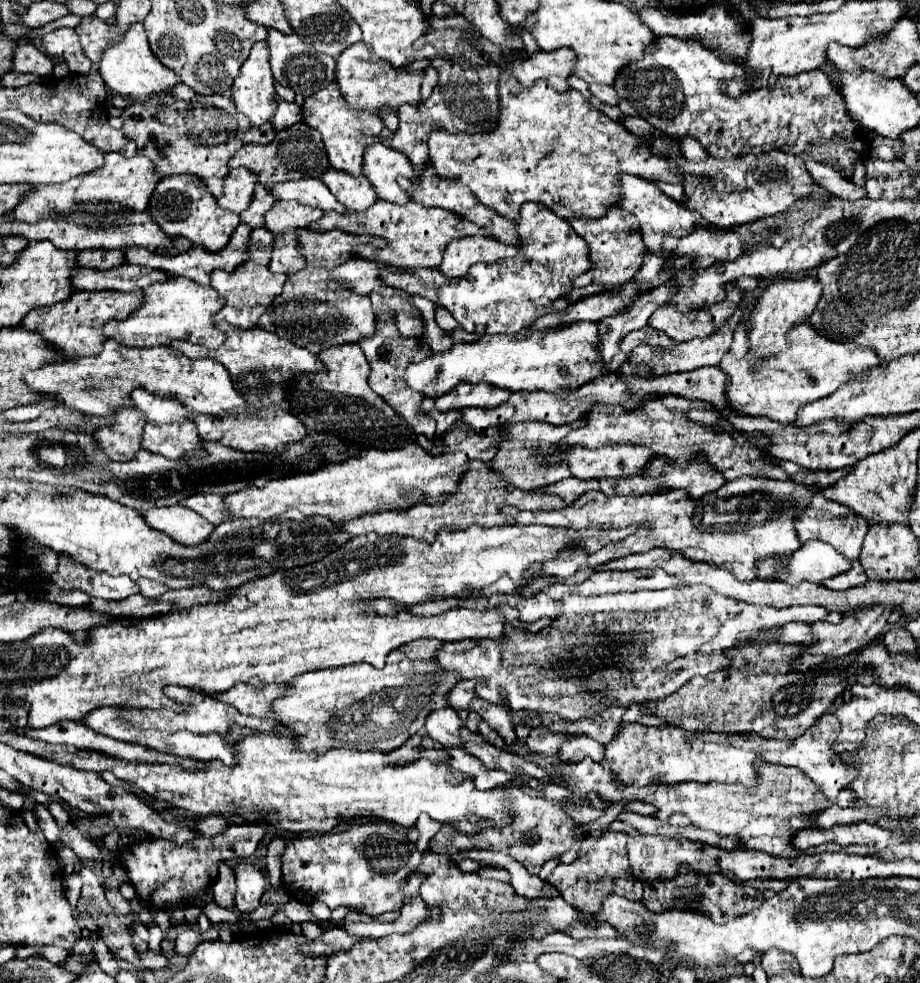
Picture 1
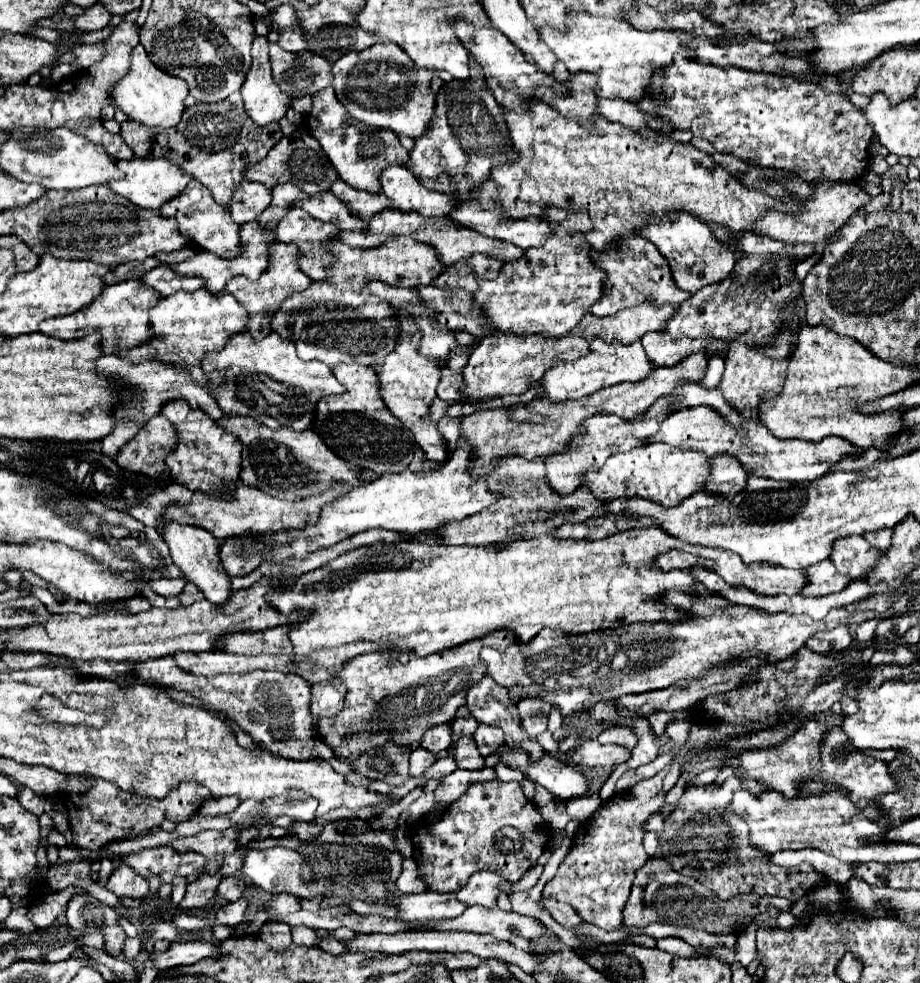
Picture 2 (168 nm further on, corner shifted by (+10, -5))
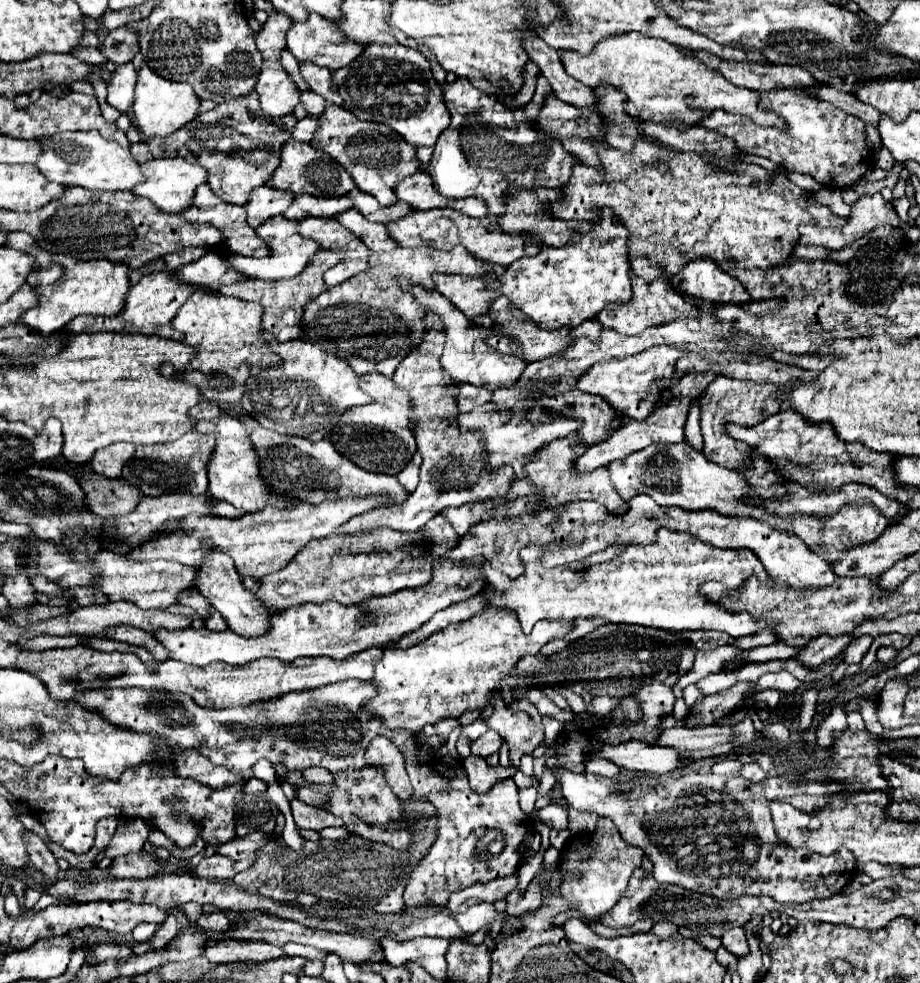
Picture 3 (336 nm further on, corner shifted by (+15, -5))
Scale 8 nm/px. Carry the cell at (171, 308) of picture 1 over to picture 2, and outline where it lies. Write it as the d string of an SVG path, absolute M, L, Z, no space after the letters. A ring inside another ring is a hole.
M206 288L194 290L194 292L176 292L168 298L162 298L150 310L150 316L152 316L152 330L158 336L154 340L150 340L148 344L128 350L130 362L134 362L134 364L140 364L142 360L162 360L168 364L184 362L190 368L194 380L198 380L198 384L206 384L206 388L216 388L216 386L224 384L222 372L204 374L202 358L206 352L222 350L232 334L246 330L250 314L246 312L246 308L242 308L242 304L238 304L238 300L234 296L230 296L230 294L216 296L216 294L208 292Z

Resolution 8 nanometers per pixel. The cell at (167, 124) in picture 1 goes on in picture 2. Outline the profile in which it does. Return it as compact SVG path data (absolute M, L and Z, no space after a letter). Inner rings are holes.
M234 92L230 98L216 104L196 104L192 112L190 110L184 112L182 122L176 128L170 130L148 128L130 120L122 124L120 134L136 156L140 158L166 156L168 160L178 164L184 172L200 180L212 192L218 204L230 202L234 188L238 188L238 184L242 184L244 180L246 168L262 160L266 152L282 138L282 130L276 124L256 126L250 120L250 116L246 116L240 92ZM158 136L164 136L164 142L168 140L168 144L158 146Z

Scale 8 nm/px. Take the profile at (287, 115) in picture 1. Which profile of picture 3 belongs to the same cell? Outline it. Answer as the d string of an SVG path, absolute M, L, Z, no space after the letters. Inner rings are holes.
M303 118L295 124L293 128L293 138L299 142L311 142L313 138L313 128L317 128L317 118Z

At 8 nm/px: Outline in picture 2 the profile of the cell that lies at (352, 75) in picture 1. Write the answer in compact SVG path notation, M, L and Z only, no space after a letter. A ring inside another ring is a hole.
M384 40L362 52L348 52L334 62L332 72L336 96L356 120L374 128L390 128L410 138L418 138L430 128L436 96L430 90L432 72L426 76L424 70L418 70L398 44Z

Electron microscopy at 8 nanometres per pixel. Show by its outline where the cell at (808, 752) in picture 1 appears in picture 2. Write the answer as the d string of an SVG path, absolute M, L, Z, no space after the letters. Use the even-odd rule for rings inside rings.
M832 728L826 734L826 738L822 742L822 764L824 764L824 770L820 772L820 776L816 780L822 780L824 784L838 786L842 790L848 790L848 794L854 802L860 802L862 798L880 802L882 796L898 790L896 780L894 780L892 772L888 770L888 762L876 760L876 758L866 756L864 752L856 750L850 744L848 736L842 732L842 728Z

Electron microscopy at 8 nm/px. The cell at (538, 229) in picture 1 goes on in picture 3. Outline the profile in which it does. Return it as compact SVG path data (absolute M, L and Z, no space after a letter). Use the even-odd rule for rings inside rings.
M609 208L602 209L602 217L593 222L593 228L587 234L573 232L569 244L561 248L541 248L533 258L521 258L505 268L501 274L499 292L507 296L515 308L527 314L539 328L557 330L557 328L577 328L583 320L595 318L597 312L609 302L627 302L631 298L631 268L625 256L625 228L613 224L613 214Z

